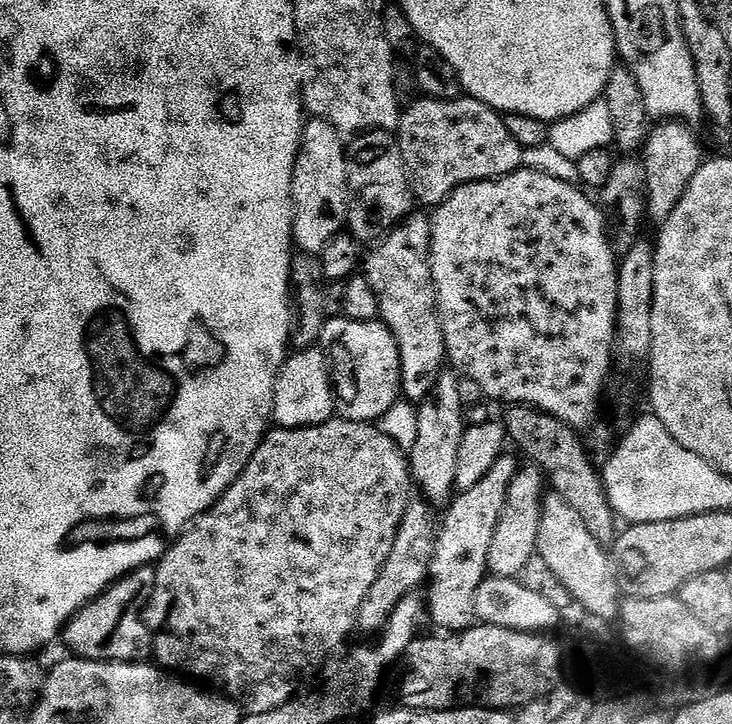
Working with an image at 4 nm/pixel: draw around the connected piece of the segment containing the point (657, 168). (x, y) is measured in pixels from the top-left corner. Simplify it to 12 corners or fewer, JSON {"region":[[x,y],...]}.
{"region":[[680,122],[653,127],[642,149],[646,216],[667,222],[700,168]]}

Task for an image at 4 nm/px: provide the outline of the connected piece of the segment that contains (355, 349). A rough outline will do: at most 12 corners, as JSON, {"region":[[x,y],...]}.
{"region":[[328,318],[319,343],[343,419],[401,399],[400,351],[379,319]]}

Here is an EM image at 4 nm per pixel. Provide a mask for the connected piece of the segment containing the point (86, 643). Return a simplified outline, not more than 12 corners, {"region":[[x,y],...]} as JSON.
{"region":[[155,567],[135,568],[75,612],[81,660],[147,661]]}

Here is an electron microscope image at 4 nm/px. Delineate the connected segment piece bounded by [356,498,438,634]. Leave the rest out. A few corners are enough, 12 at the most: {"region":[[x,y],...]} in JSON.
{"region":[[409,503],[366,602],[359,631],[379,633],[429,579],[438,520]]}

